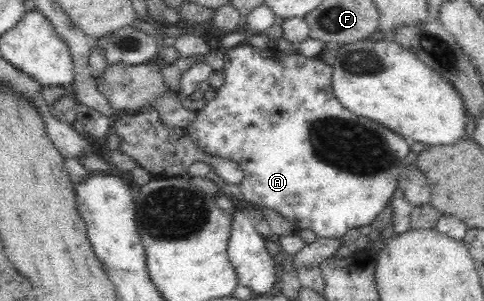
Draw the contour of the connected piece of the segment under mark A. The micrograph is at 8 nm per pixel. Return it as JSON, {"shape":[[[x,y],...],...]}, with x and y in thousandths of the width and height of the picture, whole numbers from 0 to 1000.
{"shape":[[[506,140],[492,143],[475,163],[467,163],[461,176],[461,282],[442,299],[442,326],[426,339],[419,359],[405,369],[405,399],[382,425],[390,458],[411,498],[426,505],[426,512],[438,522],[450,518],[490,538],[502,561],[504,595],[496,611],[479,618],[461,601],[436,551],[409,535],[399,538],[399,548],[384,565],[390,585],[411,585],[440,601],[455,625],[457,638],[465,638],[471,651],[486,651],[506,664],[506,671],[562,691],[576,714],[597,731],[597,738],[605,738],[614,767],[647,764],[663,791],[702,791],[721,757],[742,757],[742,751],[767,744],[773,724],[779,724],[779,714],[791,704],[795,688],[804,681],[810,645],[822,621],[822,591],[835,551],[835,528],[847,512],[845,478],[824,445],[816,445],[812,432],[804,432],[804,425],[795,425],[795,419],[787,419],[779,405],[767,405],[758,392],[742,392],[729,372],[713,362],[684,312],[682,289],[688,229],[680,213],[671,213],[661,186],[630,189],[618,173],[605,179],[585,173],[581,179],[581,169],[576,179],[568,179],[560,163],[537,163]]]}

